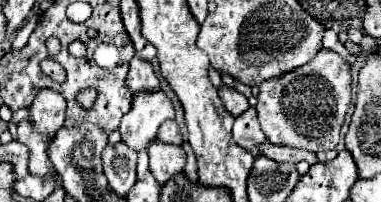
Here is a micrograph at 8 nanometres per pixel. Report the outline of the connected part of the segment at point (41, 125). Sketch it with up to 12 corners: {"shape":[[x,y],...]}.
{"shape":[[40,89],[18,141],[30,173],[56,175],[46,145],[64,123],[66,99]]}

